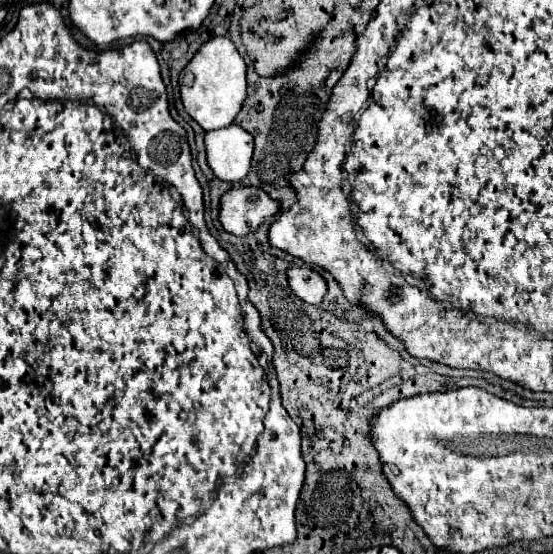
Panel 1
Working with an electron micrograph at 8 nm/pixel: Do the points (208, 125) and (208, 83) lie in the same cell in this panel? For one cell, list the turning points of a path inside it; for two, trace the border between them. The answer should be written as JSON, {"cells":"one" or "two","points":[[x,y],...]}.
{"cells":"one","points":[[210,104]]}

